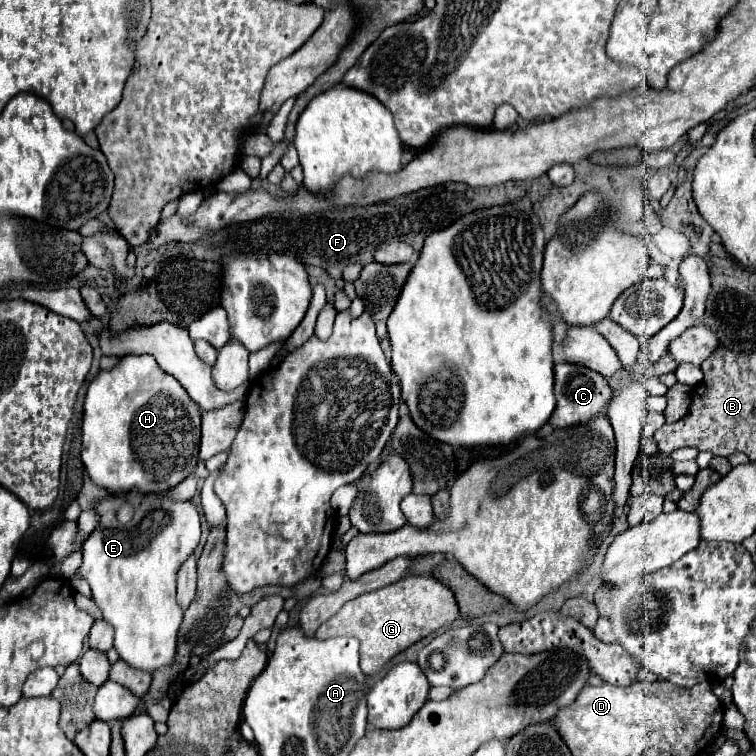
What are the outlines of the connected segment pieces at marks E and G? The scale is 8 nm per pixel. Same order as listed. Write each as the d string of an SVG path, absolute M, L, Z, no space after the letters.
M128 492L124 500L134 504L134 516L122 524L116 518L118 498L96 504L100 522L82 546L78 576L92 588L92 600L114 628L114 648L134 670L150 672L170 668L176 658L178 630L184 612L176 602L176 572L194 552L200 540L198 508L188 502L170 502L162 494Z
M406 576L406 578L400 578L398 582L394 582L390 586L362 594L362 596L350 600L348 604L344 604L338 614L334 614L330 620L326 620L316 630L316 638L318 640L328 640L334 636L358 638L360 640L360 668L366 676L372 676L372 674L380 672L384 668L384 664L390 658L394 658L398 652L406 650L414 642L428 636L430 632L442 628L446 624L452 624L456 618L458 618L458 606L456 606L456 600L454 600L454 594L450 592L450 588L446 588L442 582L438 582L432 576Z

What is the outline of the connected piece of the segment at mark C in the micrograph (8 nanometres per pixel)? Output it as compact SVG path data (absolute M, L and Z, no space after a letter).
M556 364L554 366L554 376L556 376L556 384L554 384L554 394L556 394L556 410L550 416L550 420L536 432L538 438L546 438L550 434L550 428L566 428L566 426L574 426L578 422L590 422L594 420L594 416L598 414L606 414L606 408L612 400L612 390L606 382L606 378L590 368L578 366L578 364Z

